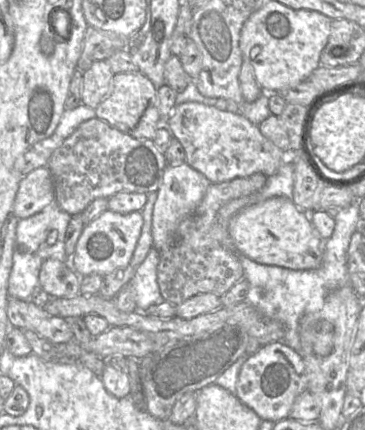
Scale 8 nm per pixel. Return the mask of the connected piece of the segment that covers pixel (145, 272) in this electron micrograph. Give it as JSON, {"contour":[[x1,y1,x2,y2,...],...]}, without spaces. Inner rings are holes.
{"contour":[[152,246,144,261,136,267,129,282,138,311,145,311,151,305,165,302,157,282,158,262,159,252]]}

